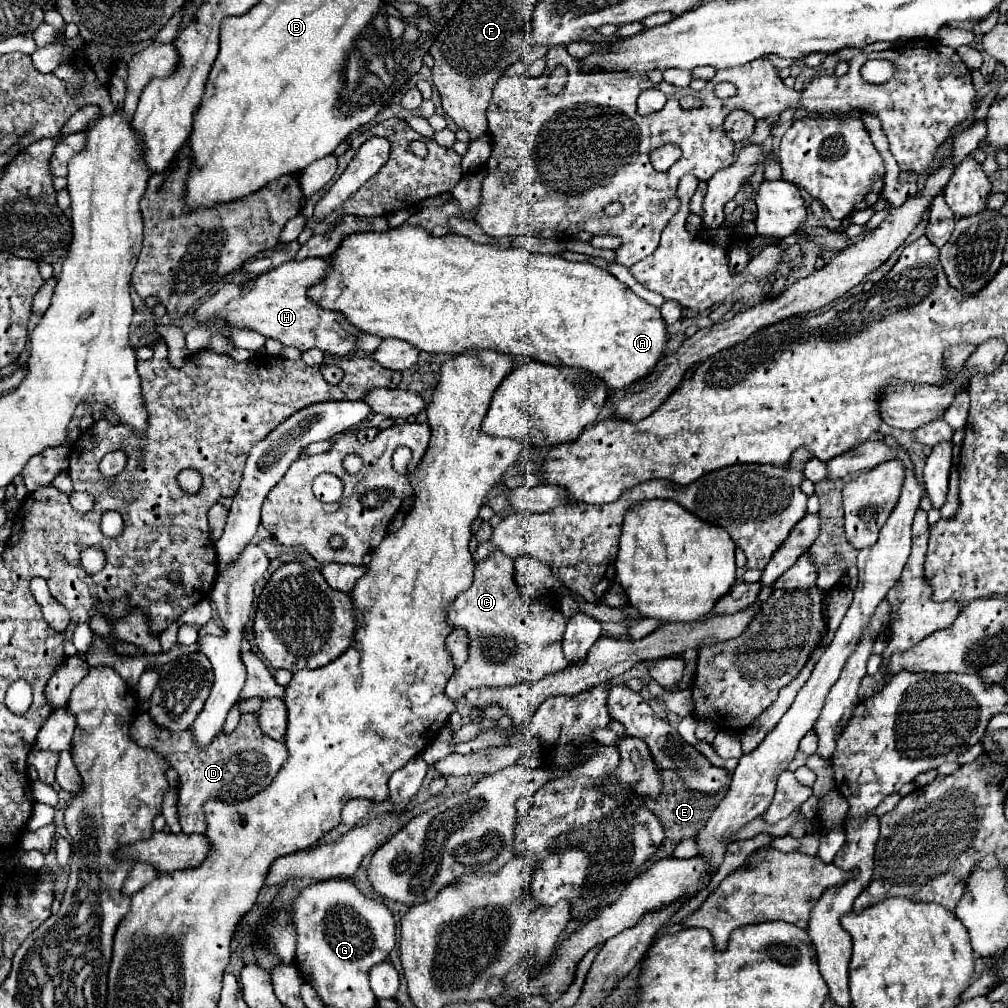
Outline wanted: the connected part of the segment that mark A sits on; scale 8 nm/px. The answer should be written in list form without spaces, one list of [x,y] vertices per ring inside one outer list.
[[[400,226],[400,228],[388,230],[386,234],[356,234],[354,238],[346,238],[346,242],[342,242],[342,250],[338,250],[338,254],[330,256],[330,260],[334,264],[334,270],[330,272],[326,282],[312,286],[308,292],[314,302],[318,302],[322,308],[338,310],[338,312],[346,314],[346,318],[354,326],[358,326],[360,330],[364,330],[368,334],[376,334],[380,338],[400,338],[400,340],[406,340],[424,352],[462,354],[462,352],[478,348],[478,350],[494,350],[494,352],[508,354],[508,356],[520,354],[520,356],[528,356],[528,358],[534,358],[534,360],[550,364],[550,366],[560,366],[560,368],[568,366],[568,368],[592,372],[600,380],[604,380],[606,386],[612,390],[626,390],[634,382],[644,380],[646,376],[650,376],[654,372],[658,360],[666,354],[668,330],[666,330],[666,322],[660,314],[660,308],[638,298],[616,276],[612,276],[604,268],[594,266],[592,262],[570,262],[570,260],[564,260],[564,258],[554,256],[554,254],[536,254],[536,252],[528,252],[524,248],[496,248],[496,246],[476,244],[470,238],[460,236],[460,234],[446,234],[442,238],[436,238],[436,236],[430,236],[420,226]]]

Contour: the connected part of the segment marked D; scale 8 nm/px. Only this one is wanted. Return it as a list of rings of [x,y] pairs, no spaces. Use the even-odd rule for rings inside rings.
[[[142,712],[136,716],[132,722],[132,738],[140,746],[156,748],[162,756],[168,758],[172,768],[180,774],[180,784],[178,784],[178,816],[180,816],[180,826],[184,834],[204,834],[206,832],[206,816],[204,816],[204,804],[210,798],[228,802],[228,804],[238,804],[242,800],[248,800],[262,790],[266,790],[274,776],[278,774],[280,766],[288,760],[288,750],[284,742],[276,742],[268,738],[260,724],[258,724],[258,714],[242,714],[238,728],[232,734],[220,732],[214,736],[214,740],[200,748],[194,742],[194,736],[190,728],[182,732],[172,732],[162,726],[158,726],[148,712]]]

